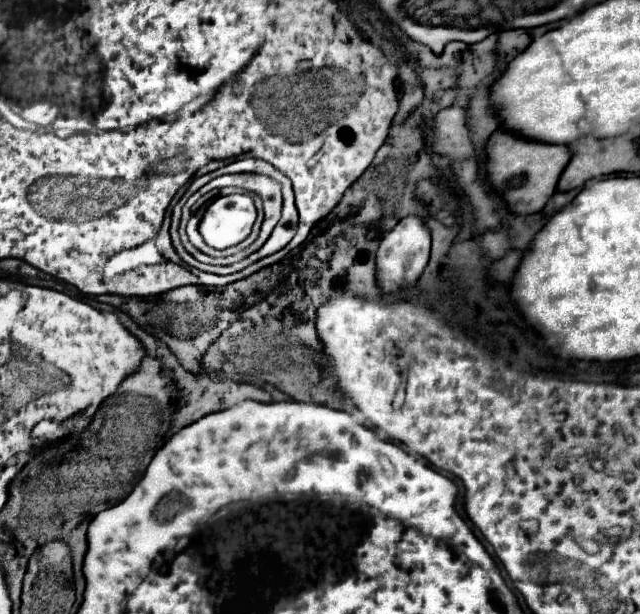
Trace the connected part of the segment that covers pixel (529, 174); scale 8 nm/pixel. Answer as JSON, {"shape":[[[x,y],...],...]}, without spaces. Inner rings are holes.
{"shape":[[[499,127],[489,137],[487,157],[487,173],[495,191],[509,203],[513,213],[517,211],[517,215],[529,215],[541,211],[545,203],[553,197],[559,177],[571,159],[571,151],[567,145],[531,141],[505,127]]]}

